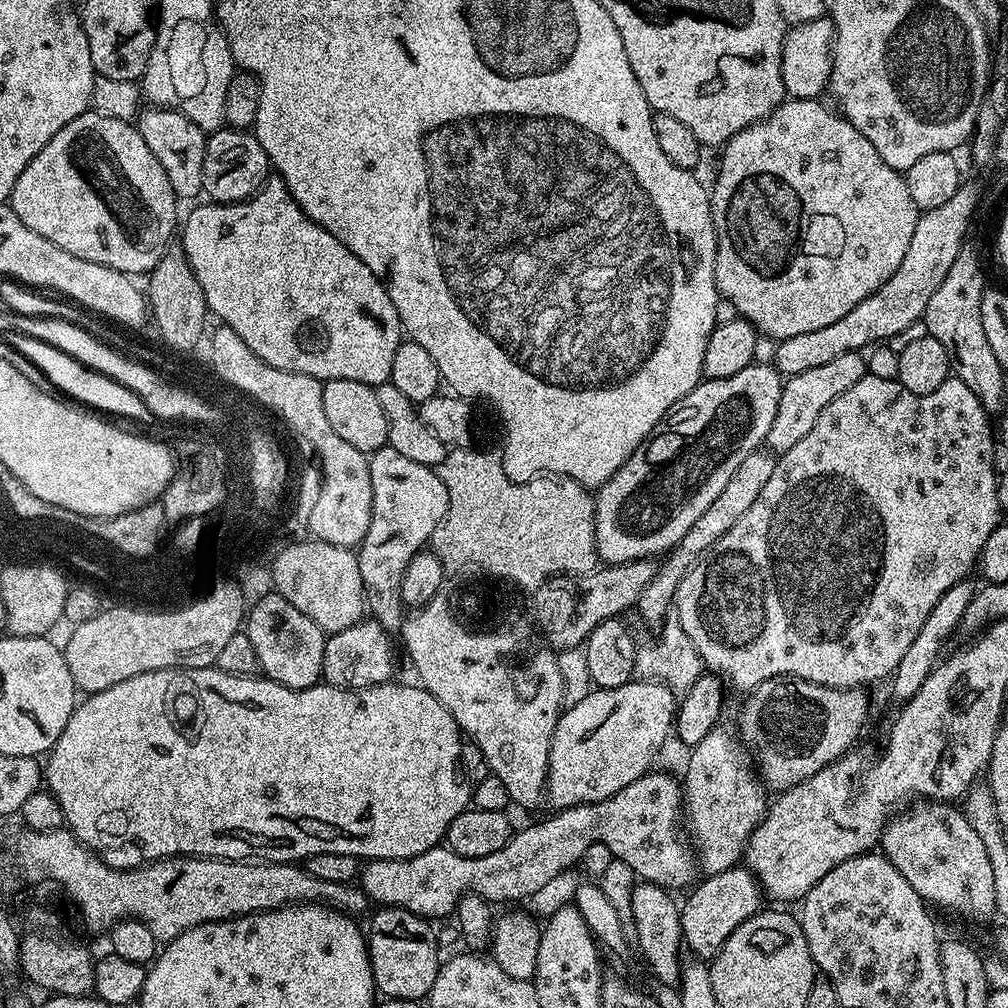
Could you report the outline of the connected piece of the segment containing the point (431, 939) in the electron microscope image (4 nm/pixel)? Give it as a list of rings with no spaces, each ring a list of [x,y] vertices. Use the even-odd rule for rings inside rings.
[[[380,906],[375,911],[368,928],[366,924],[366,939],[376,992],[390,1000],[423,1001],[430,994],[442,963],[435,930],[425,917],[415,916],[405,908]]]

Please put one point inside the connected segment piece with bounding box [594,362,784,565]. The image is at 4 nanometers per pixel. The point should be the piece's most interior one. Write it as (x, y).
(645, 508)

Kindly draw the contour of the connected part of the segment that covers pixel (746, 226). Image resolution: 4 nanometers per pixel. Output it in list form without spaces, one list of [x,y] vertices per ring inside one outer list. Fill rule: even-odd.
[[[785,99],[766,119],[734,134],[734,138],[730,138],[719,153],[716,181],[710,189],[712,221],[716,231],[716,291],[727,303],[729,300],[736,307],[737,317],[748,320],[761,337],[769,336],[772,342],[794,338],[794,334],[807,334],[810,330],[822,330],[822,326],[830,326],[830,322],[838,322],[838,318],[850,314],[850,310],[854,310],[862,298],[870,298],[870,294],[874,294],[874,290],[881,288],[890,274],[898,270],[902,258],[906,258],[906,250],[910,250],[910,237],[914,235],[914,226],[918,226],[921,213],[914,198],[910,198],[910,190],[906,190],[903,175],[895,168],[886,166],[878,150],[874,150],[874,146],[870,146],[870,142],[866,142],[866,138],[862,138],[862,134],[854,130],[852,123],[845,120],[843,115],[835,111],[832,113],[820,103],[819,99]]]

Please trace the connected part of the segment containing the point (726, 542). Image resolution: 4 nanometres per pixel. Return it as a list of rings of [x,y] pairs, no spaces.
[[[865,374],[861,380],[854,382],[850,390],[842,390],[822,414],[818,414],[818,422],[810,429],[810,434],[798,442],[798,446],[790,446],[790,450],[779,453],[774,474],[770,474],[770,482],[758,494],[754,506],[722,534],[705,556],[697,560],[695,566],[676,588],[674,616],[680,622],[680,631],[687,643],[696,649],[703,667],[709,673],[726,678],[741,694],[747,694],[775,676],[799,676],[815,684],[828,684],[831,688],[854,688],[869,686],[875,680],[887,681],[892,671],[902,662],[902,654],[906,654],[910,642],[922,630],[922,622],[934,610],[938,598],[950,590],[960,580],[969,579],[968,571],[977,567],[982,546],[986,546],[986,538],[994,534],[994,530],[1002,523],[1002,513],[998,502],[996,477],[996,448],[998,440],[994,435],[994,420],[966,386],[966,382],[950,378],[938,386],[930,394],[910,394],[900,385],[899,380],[874,378]]]

